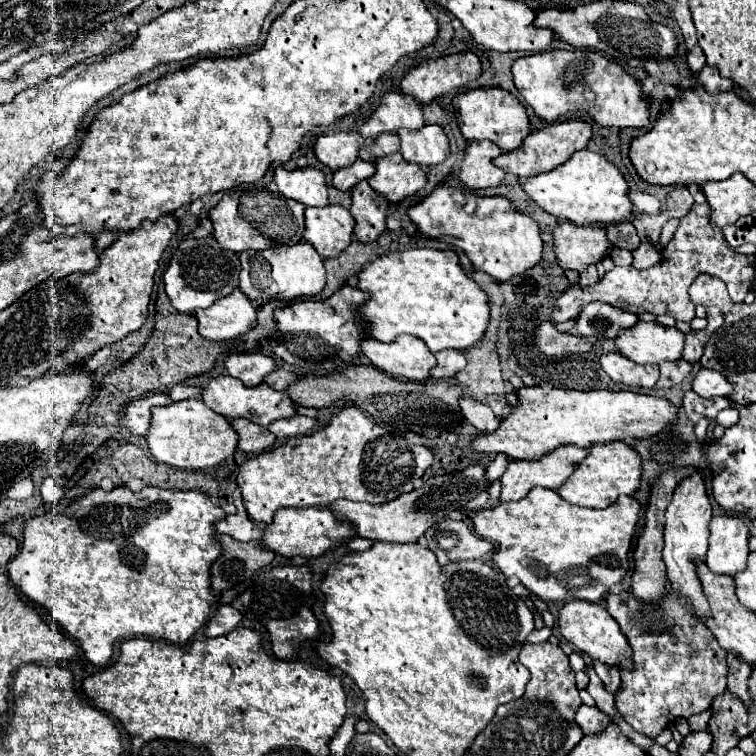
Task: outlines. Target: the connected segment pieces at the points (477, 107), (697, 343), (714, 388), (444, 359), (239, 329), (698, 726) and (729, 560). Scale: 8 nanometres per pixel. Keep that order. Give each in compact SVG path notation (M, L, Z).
M476 88L458 94L458 112L460 112L460 130L466 140L492 140L504 152L520 148L524 136L532 132L526 108L518 102L514 94L502 88Z
M700 330L700 332L690 332L686 334L686 346L684 346L684 352L682 352L682 358L690 364L696 364L700 362L700 356L704 352L704 346L706 342L710 340L712 336L712 330Z
M702 368L694 382L692 382L692 390L704 398L714 398L714 396L730 396L732 394L732 384L728 384L728 380L724 380L724 376L720 376L720 372L716 370L708 370Z
M444 350L436 354L438 364L430 370L430 376L434 380L446 380L454 378L464 366L466 366L466 356L460 350Z
M236 288L236 292L216 300L206 310L196 310L198 332L202 338L220 342L246 334L256 326L258 308Z
M710 708L704 710L704 712L700 712L700 714L696 714L696 716L690 716L690 718L688 718L690 728L692 728L692 730L704 730L704 728L708 728L710 716L712 716L712 710L710 710Z
M714 516L710 522L710 548L706 566L716 574L734 576L746 568L748 528L736 516Z

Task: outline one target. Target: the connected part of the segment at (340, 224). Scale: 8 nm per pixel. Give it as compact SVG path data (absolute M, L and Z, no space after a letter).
M344 206L306 208L304 238L322 258L336 258L352 242L354 220Z

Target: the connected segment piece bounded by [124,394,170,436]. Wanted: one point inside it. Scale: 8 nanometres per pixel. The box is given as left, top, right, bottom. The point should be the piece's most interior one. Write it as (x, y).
(138, 416)

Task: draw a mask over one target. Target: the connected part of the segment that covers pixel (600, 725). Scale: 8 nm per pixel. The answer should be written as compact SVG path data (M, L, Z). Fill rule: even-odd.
M582 704L576 712L576 722L582 726L584 734L596 734L610 724L610 718L600 708Z

